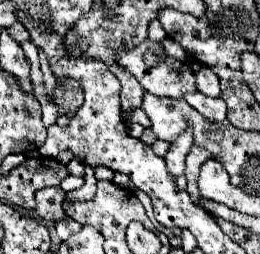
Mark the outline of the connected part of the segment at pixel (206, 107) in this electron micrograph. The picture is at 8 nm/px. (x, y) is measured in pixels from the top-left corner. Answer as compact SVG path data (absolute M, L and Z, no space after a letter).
M193 92L185 96L187 104L191 104L193 108L197 108L197 112L213 122L223 122L225 120L225 102L221 98L209 98L201 92Z

